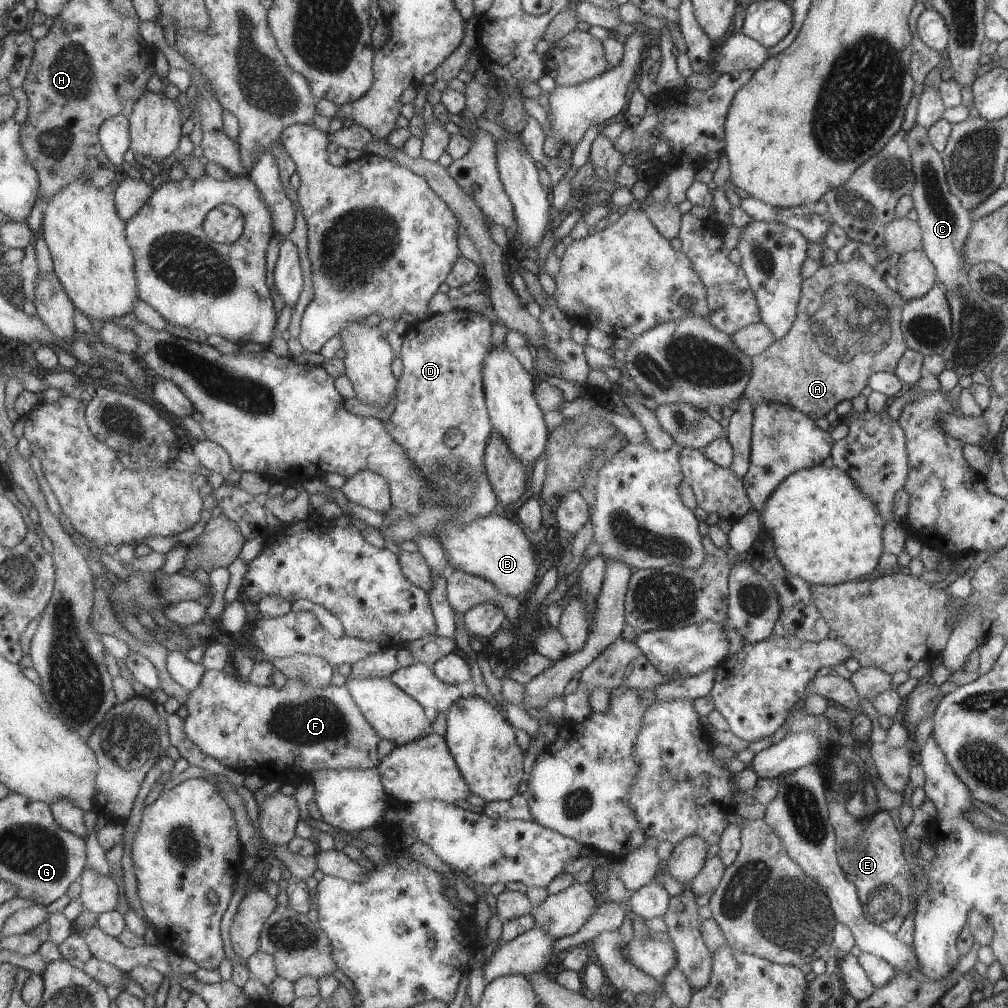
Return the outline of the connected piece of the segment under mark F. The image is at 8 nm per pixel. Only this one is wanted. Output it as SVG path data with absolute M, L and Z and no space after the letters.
M205 669L200 683L197 688L192 691L190 699L185 704L188 715L185 719L185 732L187 736L201 749L203 754L214 758L223 766L229 767L231 770L241 772L243 774L257 774L260 778L264 778L267 781L277 780L281 784L289 783L299 785L307 781L311 774L319 769L368 769L377 766L378 756L376 748L378 742L381 740L380 736L371 728L371 725L360 714L357 705L352 701L351 695L345 685L340 687L331 686L331 684L318 688L313 688L307 683L300 681L299 679L289 679L282 689L273 687L262 687L252 685L243 680L240 677L230 677L223 674L223 671L214 671L211 669Z

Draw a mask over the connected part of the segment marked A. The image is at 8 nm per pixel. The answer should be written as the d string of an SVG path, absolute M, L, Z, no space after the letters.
M853 256L846 263L840 263L836 260L833 264L821 265L811 276L802 279L796 317L789 330L785 333L785 336L773 341L761 354L753 355L750 358L752 364L750 379L745 385L743 396L741 397L747 399L753 407L757 406L761 401L781 403L782 405L796 408L812 421L825 417L827 412L834 408L841 400L851 400L851 398L857 396L859 391L868 384L868 378L872 374L876 372L894 372L897 361L901 358L903 351L908 347L900 329L900 316L902 315L903 305L904 300L899 296L899 293L889 289L885 285L884 276L879 275L871 265L868 265L859 256Z

